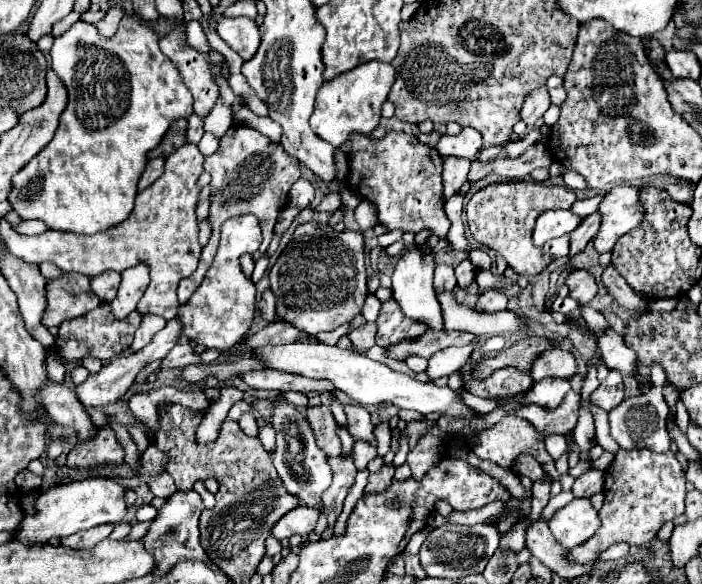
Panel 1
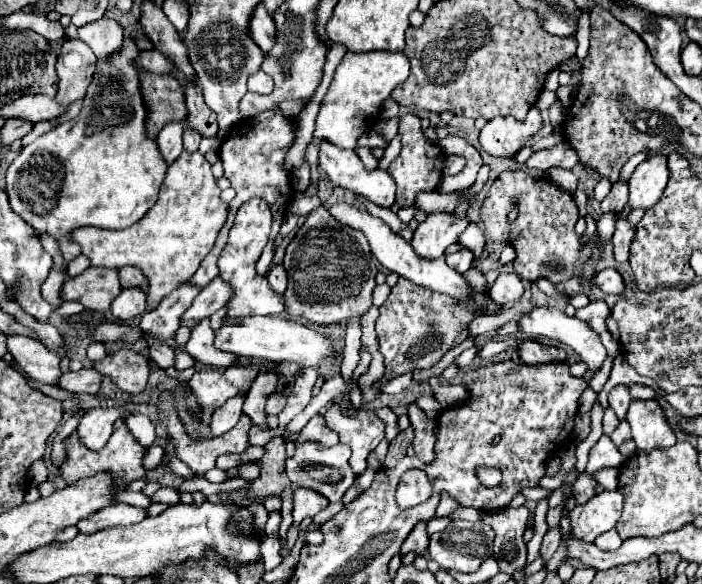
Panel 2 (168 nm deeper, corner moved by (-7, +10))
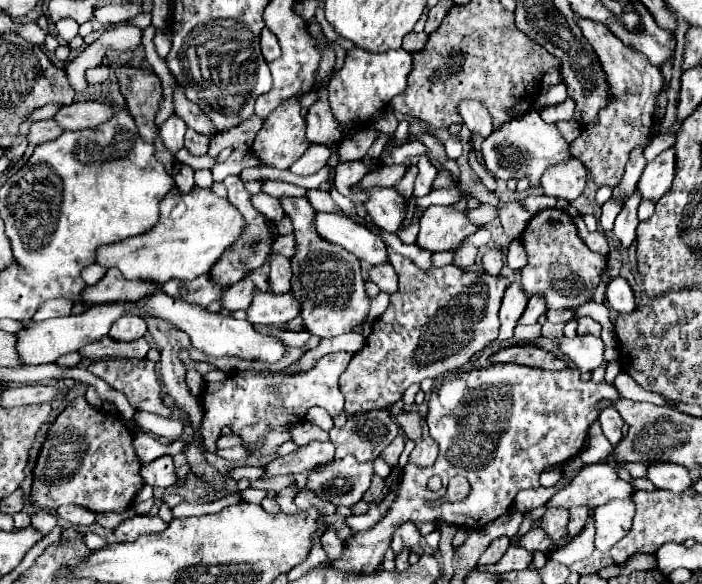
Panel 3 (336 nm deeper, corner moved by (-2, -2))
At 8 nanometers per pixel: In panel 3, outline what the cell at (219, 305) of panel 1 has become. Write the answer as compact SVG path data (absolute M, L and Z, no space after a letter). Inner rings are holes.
M254 292L250 308L246 310L250 324L286 324L300 314L298 302L290 294L268 294Z

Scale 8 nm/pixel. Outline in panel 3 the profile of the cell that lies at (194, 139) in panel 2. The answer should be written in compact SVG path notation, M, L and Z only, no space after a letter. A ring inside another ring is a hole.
M182 162L182 164L180 164L180 172L174 176L174 182L178 184L180 192L184 192L184 194L190 192L192 186L194 186L194 168Z

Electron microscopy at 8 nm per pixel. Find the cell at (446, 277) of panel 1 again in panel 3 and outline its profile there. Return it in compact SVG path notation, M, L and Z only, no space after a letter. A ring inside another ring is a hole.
M464 244L462 248L458 248L458 252L454 256L454 266L462 268L462 270L468 270L474 264L476 252L478 252L478 248L474 248L472 244Z

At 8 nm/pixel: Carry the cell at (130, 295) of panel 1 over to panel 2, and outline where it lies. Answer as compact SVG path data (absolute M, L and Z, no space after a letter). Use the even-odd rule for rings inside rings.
M129 288L123 290L113 302L111 302L111 314L119 320L119 322L129 322L133 318L143 316L147 310L147 302L145 302L145 294L137 288Z

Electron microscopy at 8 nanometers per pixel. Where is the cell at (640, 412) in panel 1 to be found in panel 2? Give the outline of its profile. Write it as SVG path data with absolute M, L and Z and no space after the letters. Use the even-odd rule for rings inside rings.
M659 400L631 402L627 422L631 424L637 452L661 450L661 448L669 448L677 442L675 432L671 430L665 410Z

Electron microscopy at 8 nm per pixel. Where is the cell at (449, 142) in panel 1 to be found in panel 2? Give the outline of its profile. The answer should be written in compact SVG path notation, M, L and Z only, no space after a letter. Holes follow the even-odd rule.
M533 106L525 120L515 120L513 116L489 120L479 134L479 142L483 150L489 152L491 156L513 158L525 146L525 142L541 128L543 128L541 110Z

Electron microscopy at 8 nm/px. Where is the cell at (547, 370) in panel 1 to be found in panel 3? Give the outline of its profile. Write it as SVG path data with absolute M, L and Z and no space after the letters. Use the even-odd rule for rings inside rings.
M510 346L500 352L496 352L490 362L500 364L522 364L532 368L544 368L544 370L564 370L566 362L558 360L554 354L540 350L536 346Z

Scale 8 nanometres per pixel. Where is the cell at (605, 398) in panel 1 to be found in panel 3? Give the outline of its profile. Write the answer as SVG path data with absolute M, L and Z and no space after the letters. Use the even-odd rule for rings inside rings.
M606 408L600 412L600 424L602 424L602 432L604 436L616 446L622 438L622 428L624 428L624 420L620 416L620 412L616 408Z

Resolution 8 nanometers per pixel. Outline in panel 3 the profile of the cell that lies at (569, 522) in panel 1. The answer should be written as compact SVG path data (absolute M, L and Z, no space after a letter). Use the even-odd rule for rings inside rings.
M612 500L594 510L594 526L596 526L596 548L600 552L608 552L632 526L634 516L634 502L626 500Z

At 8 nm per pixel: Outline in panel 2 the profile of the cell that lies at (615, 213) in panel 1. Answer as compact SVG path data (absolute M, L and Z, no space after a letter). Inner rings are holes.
M655 154L641 162L629 178L629 204L633 208L651 208L669 182L667 156Z

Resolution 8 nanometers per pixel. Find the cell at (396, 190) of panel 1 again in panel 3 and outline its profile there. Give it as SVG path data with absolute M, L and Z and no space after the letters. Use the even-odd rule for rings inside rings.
M412 164L412 166L408 166L406 168L406 174L402 176L402 180L398 180L392 188L404 198L404 200L408 200L410 196L412 196L412 192L414 192L414 176L418 174L418 168Z

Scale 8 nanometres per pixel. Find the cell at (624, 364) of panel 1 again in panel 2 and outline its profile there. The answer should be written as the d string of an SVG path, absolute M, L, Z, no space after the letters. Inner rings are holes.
M595 300L595 302L587 304L585 308L579 308L575 316L577 316L579 320L589 322L591 328L595 328L595 332L599 332L599 334L601 334L603 330L607 330L605 320L607 320L607 316L609 316L609 308L607 308L607 304L605 304L603 300Z

